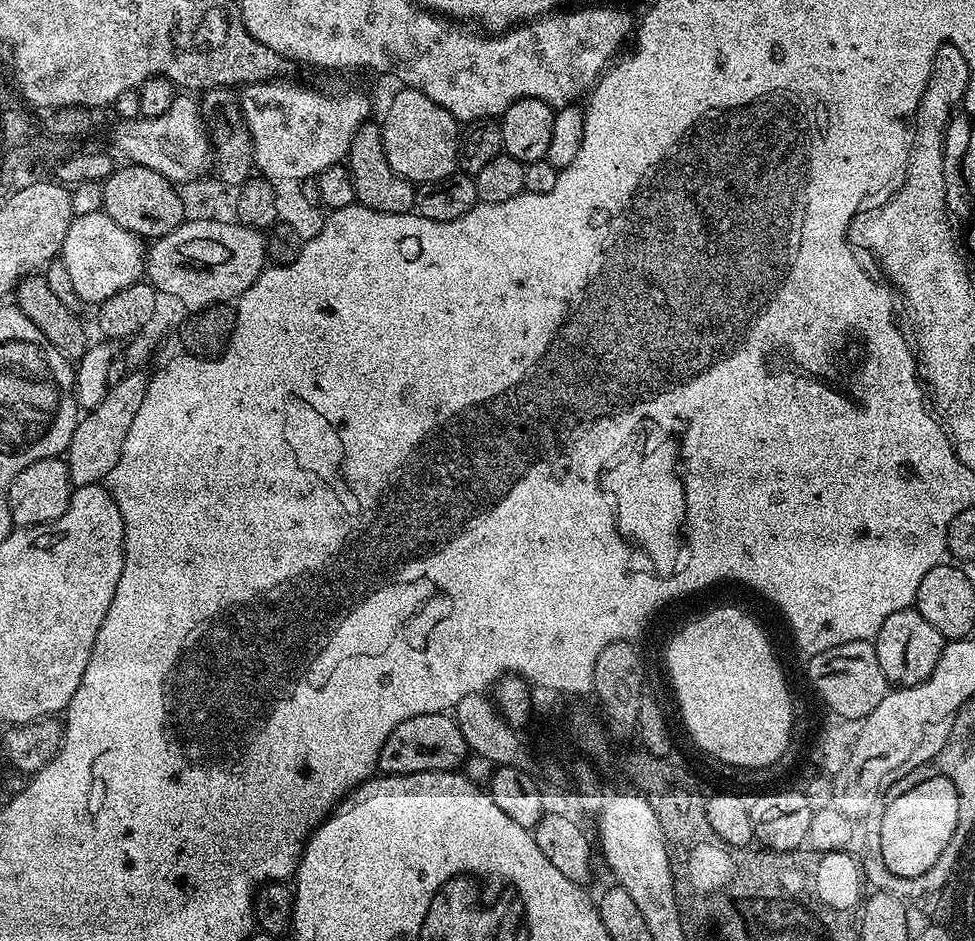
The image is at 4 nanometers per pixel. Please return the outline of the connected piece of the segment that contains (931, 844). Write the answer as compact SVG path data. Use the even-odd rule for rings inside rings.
M932 774L889 801L880 812L882 859L894 875L912 879L930 871L950 842L958 822L958 792L947 775Z

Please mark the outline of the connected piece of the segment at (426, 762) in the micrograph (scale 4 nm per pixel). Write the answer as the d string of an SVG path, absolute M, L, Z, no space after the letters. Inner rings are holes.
M440 712L415 715L399 724L390 734L390 738L386 738L378 754L378 768L385 776L453 771L464 764L468 751L462 732L451 715Z

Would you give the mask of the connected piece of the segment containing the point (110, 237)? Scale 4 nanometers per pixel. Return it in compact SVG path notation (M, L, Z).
M103 210L94 214L75 217L66 230L66 242L62 259L76 297L85 305L98 306L110 294L126 290L126 286L137 283L145 275L146 244L130 230L118 226Z

